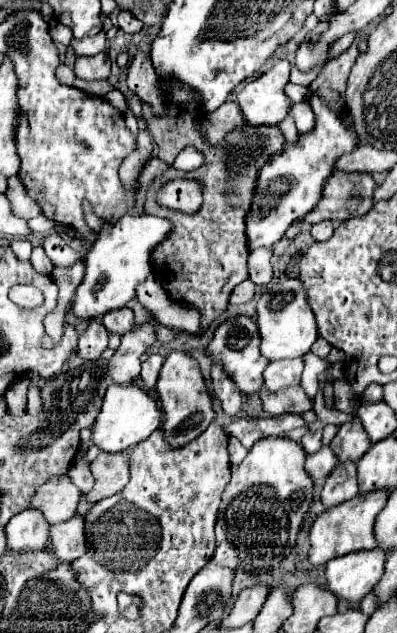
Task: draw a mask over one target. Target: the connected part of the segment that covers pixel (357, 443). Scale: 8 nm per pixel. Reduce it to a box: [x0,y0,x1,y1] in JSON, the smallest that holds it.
[330,418,370,462]

